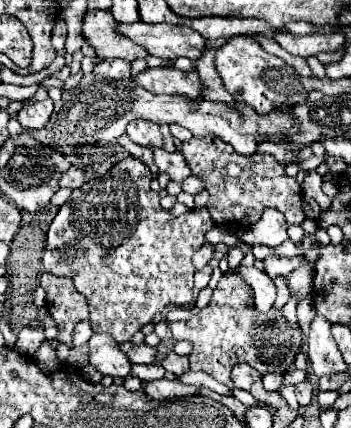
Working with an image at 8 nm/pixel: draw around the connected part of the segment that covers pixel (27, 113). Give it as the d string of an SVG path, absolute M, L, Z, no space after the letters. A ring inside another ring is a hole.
M50 99L44 101L28 101L20 111L18 111L18 123L24 129L42 129L50 115L54 111L54 103Z

